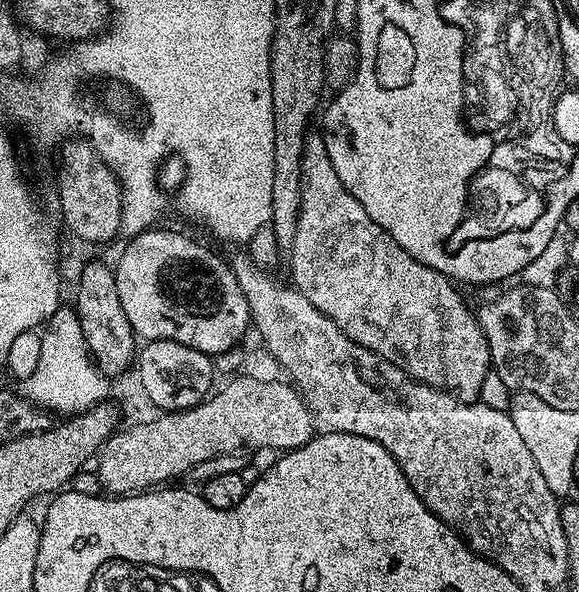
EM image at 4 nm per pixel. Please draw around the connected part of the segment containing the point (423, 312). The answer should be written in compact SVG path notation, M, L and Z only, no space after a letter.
M316 132L310 133L306 137L303 148L299 228L295 231L291 257L293 257L292 285L296 286L299 292L303 292L303 296L307 296L307 300L311 300L311 304L315 304L315 308L319 308L319 312L323 312L323 316L330 318L348 338L355 340L355 344L375 352L391 364L395 364L414 382L433 386L436 390L455 392L455 397L461 402L476 402L480 399L483 380L491 373L491 363L489 361L489 345L485 339L483 328L477 323L476 313L471 306L469 310L468 304L461 299L461 294L457 291L460 289L450 279L446 278L444 274L440 274L435 268L412 258L406 250L399 248L399 244L395 244L395 240L386 230L379 228L379 224L375 224L375 220L371 220L371 216L367 216L363 204L359 204L359 200L355 200L355 196L351 196L351 192L347 192L347 188L343 188L343 180L339 180L339 176L335 176L335 168L331 168L331 156L327 156L324 137Z

